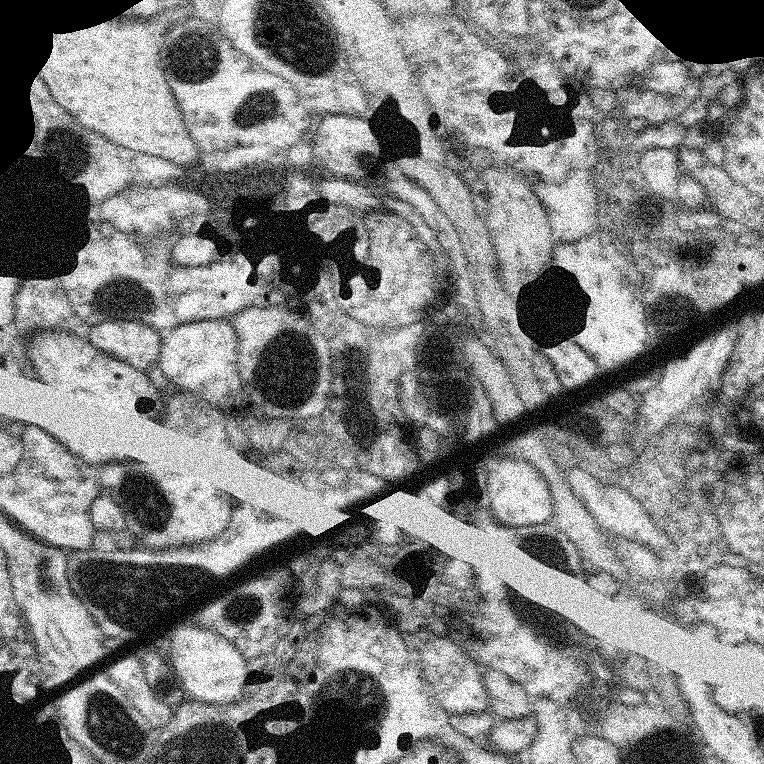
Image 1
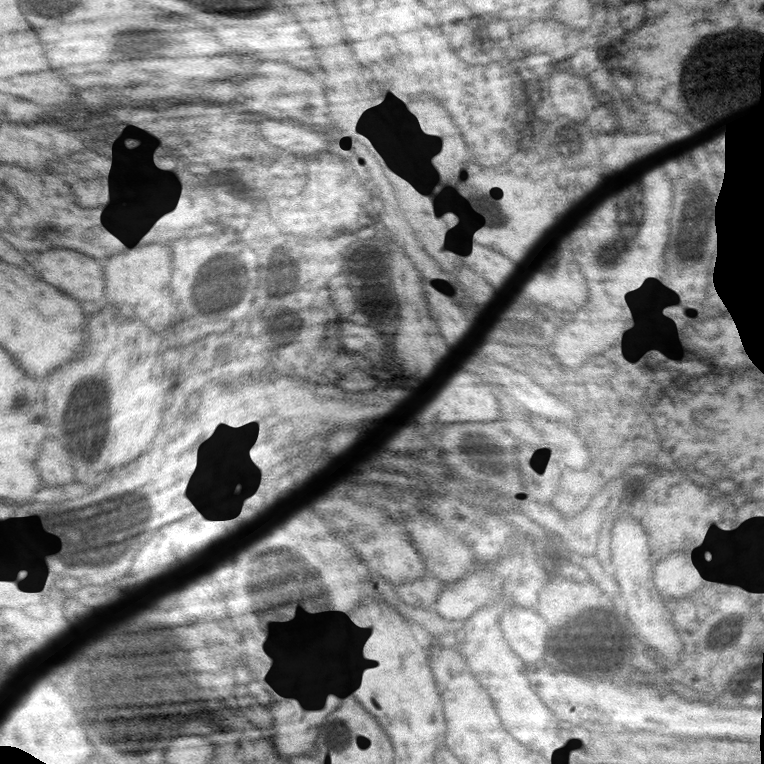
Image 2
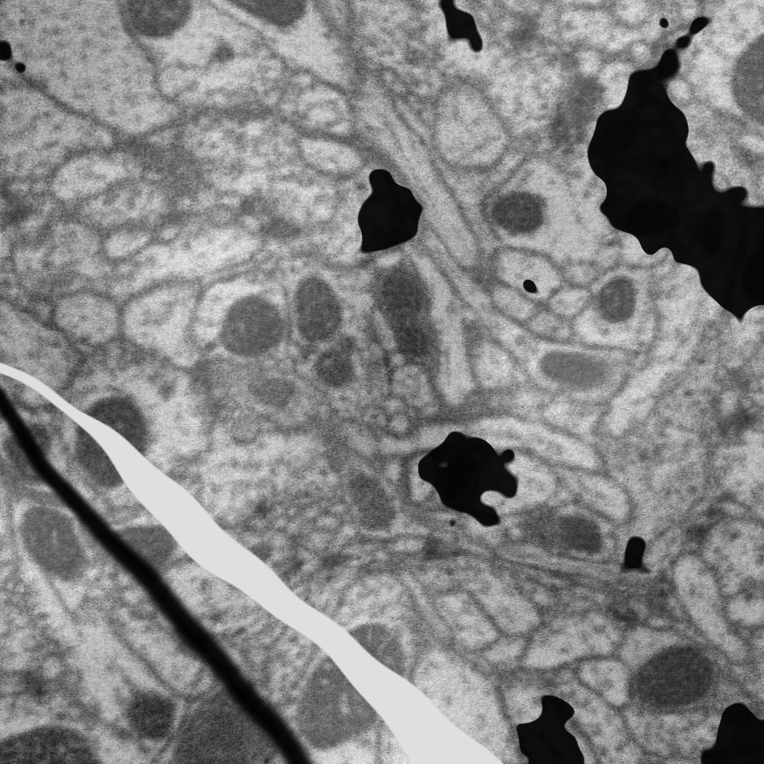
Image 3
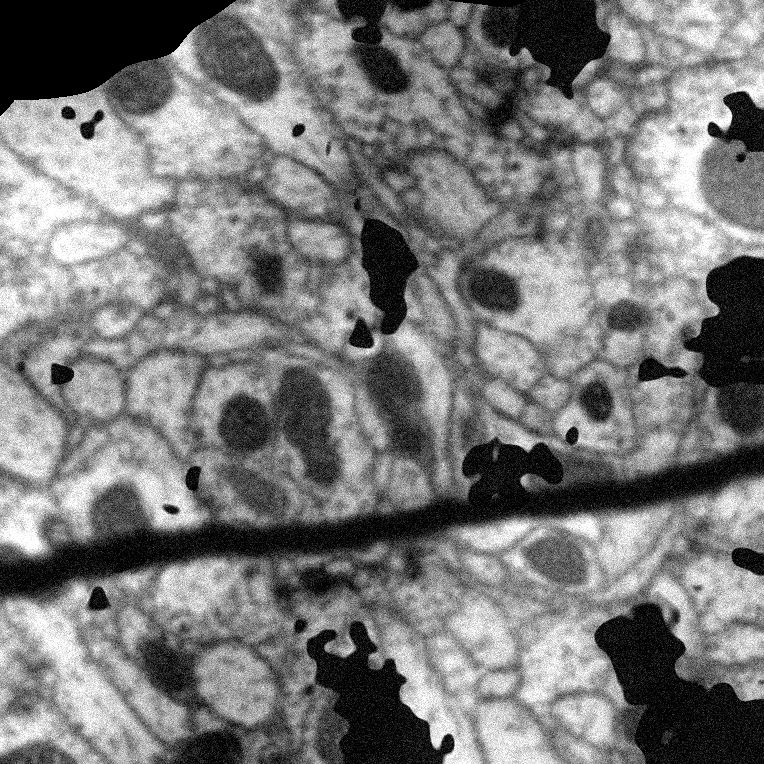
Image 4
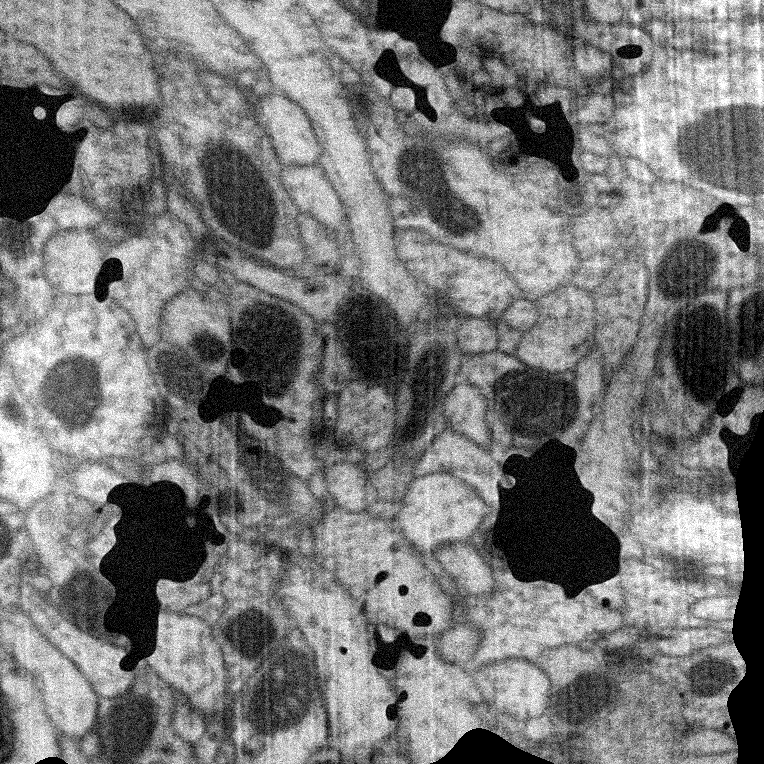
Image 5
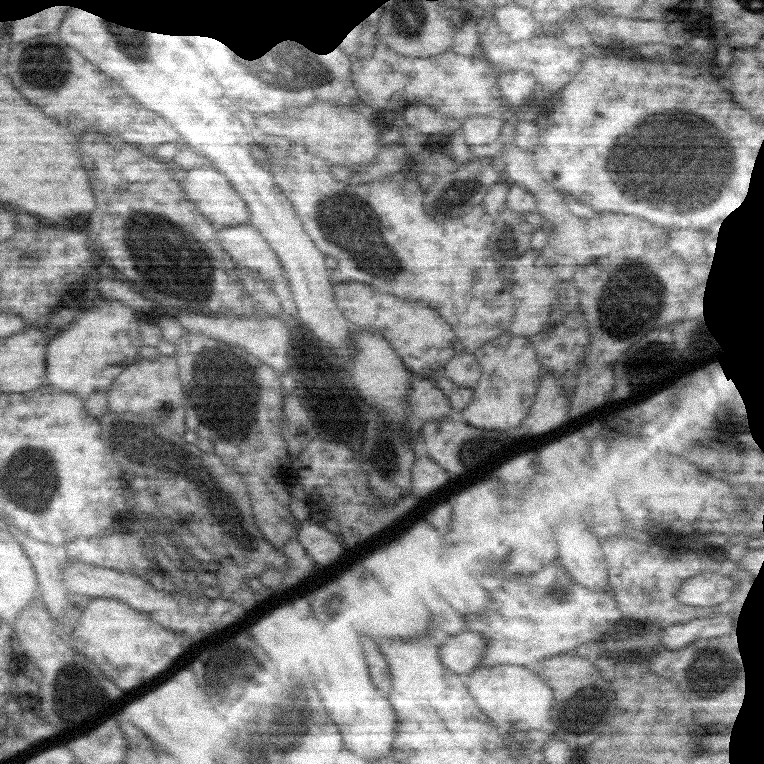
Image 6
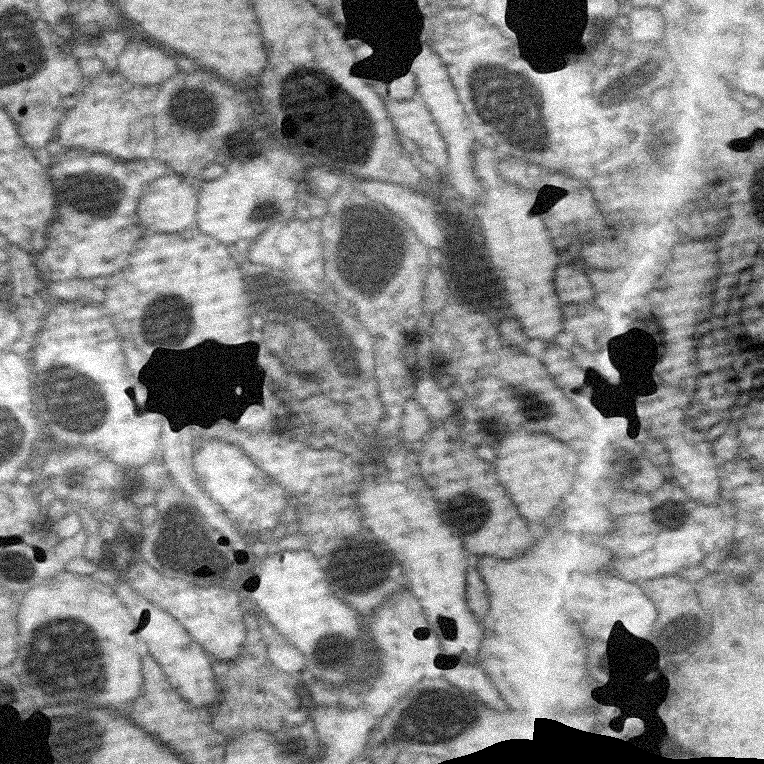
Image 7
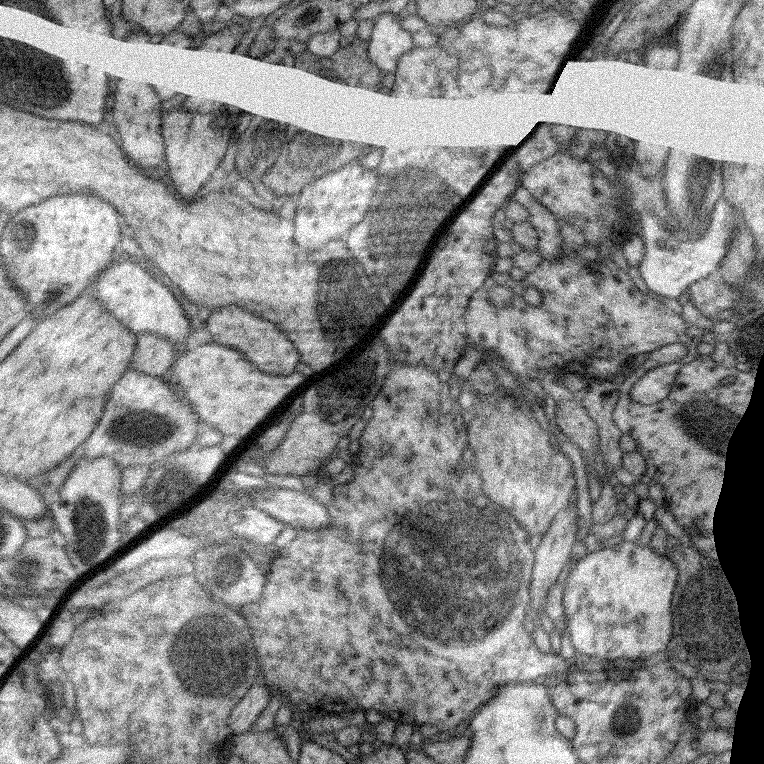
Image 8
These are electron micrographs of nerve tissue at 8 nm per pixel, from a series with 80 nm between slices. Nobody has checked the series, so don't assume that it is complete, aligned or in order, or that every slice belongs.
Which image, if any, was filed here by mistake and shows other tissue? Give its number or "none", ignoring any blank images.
8

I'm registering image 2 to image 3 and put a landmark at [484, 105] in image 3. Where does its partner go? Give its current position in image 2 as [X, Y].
[445, 105]

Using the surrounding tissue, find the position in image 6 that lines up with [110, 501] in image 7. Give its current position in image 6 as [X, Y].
[0, 669]

